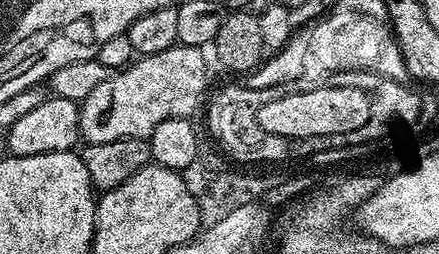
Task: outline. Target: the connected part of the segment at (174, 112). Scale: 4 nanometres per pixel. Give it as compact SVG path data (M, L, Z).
M178 44L167 52L138 57L124 70L116 71L79 103L81 138L88 144L107 144L107 140L120 138L148 139L163 120L189 118L200 104L209 78L205 53L200 46Z

